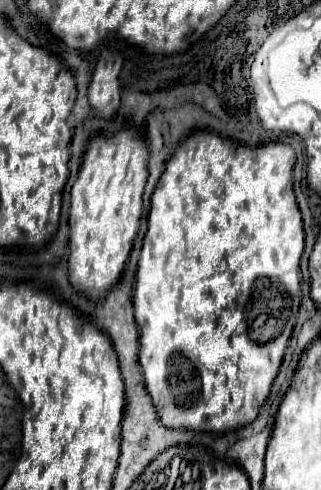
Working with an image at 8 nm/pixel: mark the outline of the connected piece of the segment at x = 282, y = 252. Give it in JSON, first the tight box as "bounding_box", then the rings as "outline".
{"bounding_box":[133,132,305,432],"outline":[[[193,132],[185,138],[175,152],[169,156],[163,178],[159,178],[157,188],[151,196],[149,226],[143,238],[143,248],[135,274],[133,290],[133,312],[135,324],[139,330],[139,364],[145,378],[145,388],[153,400],[153,406],[167,428],[185,428],[201,432],[229,432],[251,424],[263,406],[271,384],[277,376],[279,364],[283,360],[297,308],[301,302],[301,272],[299,260],[305,246],[301,212],[293,192],[293,168],[295,168],[295,150],[283,142],[269,142],[267,146],[233,146],[229,140],[219,140],[207,132]]]}

